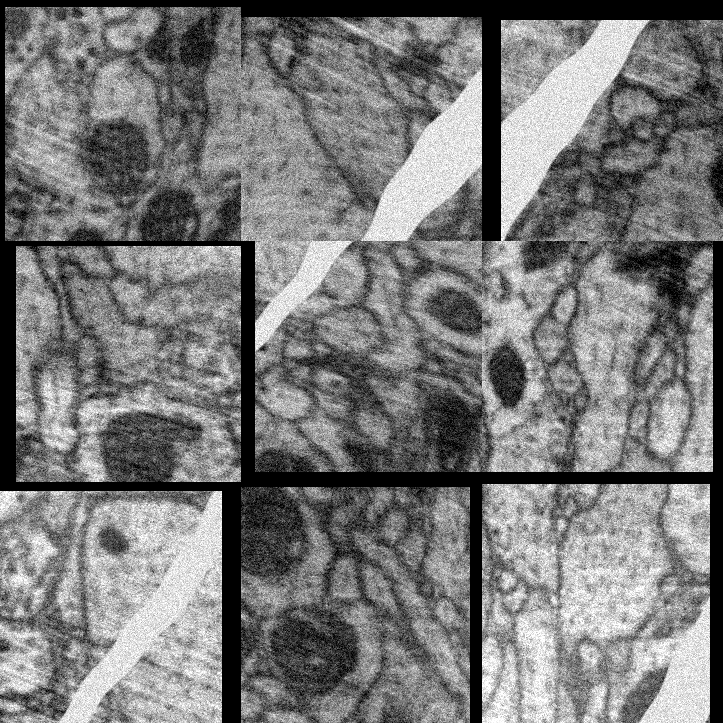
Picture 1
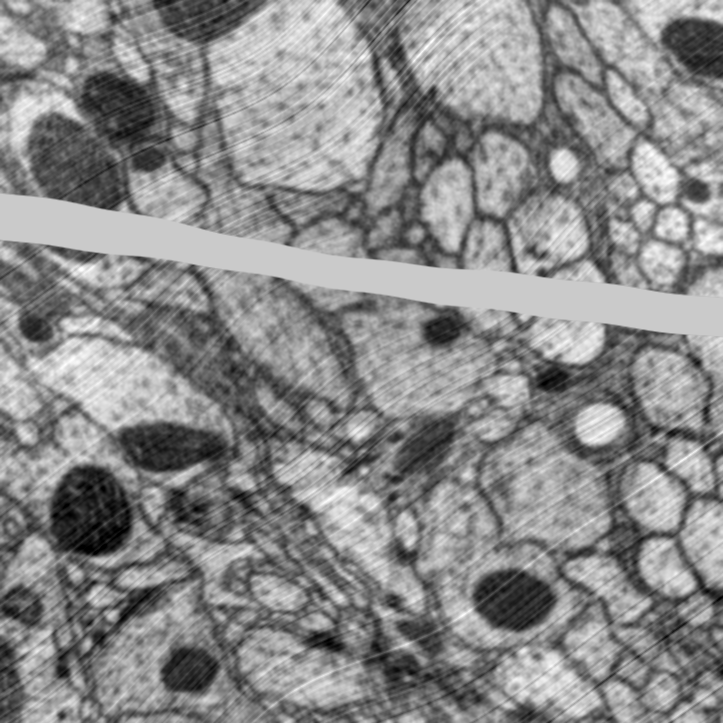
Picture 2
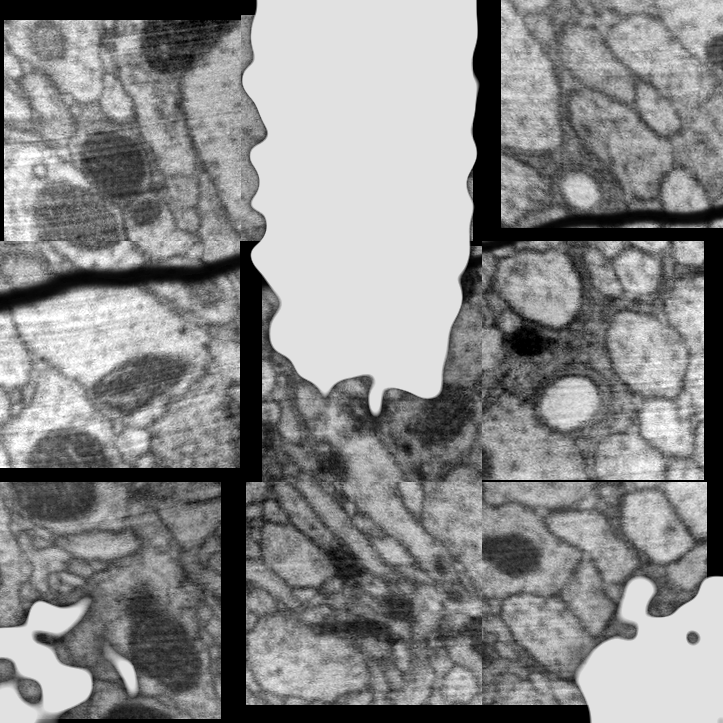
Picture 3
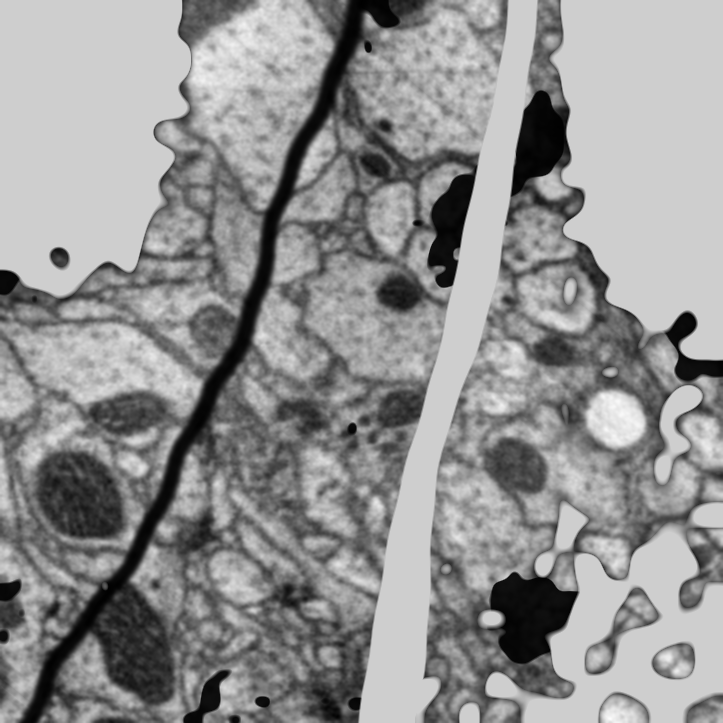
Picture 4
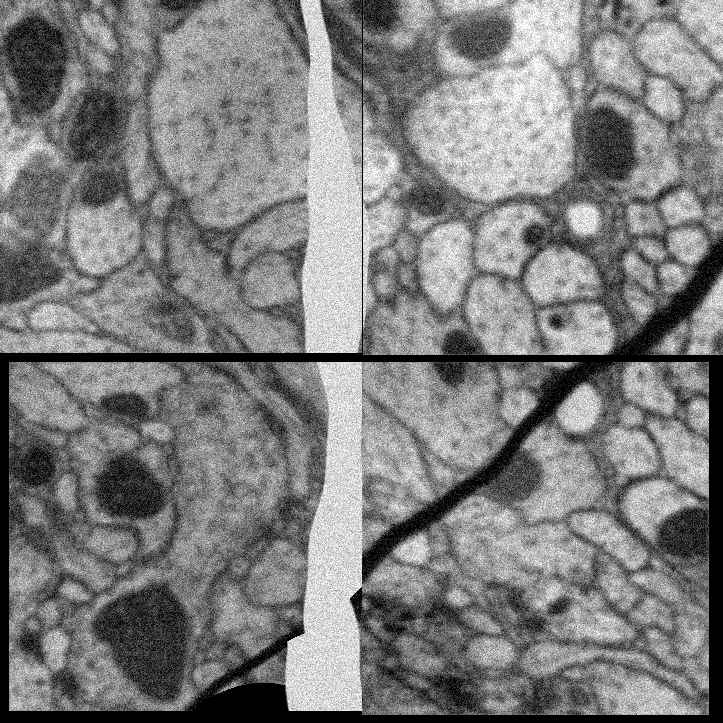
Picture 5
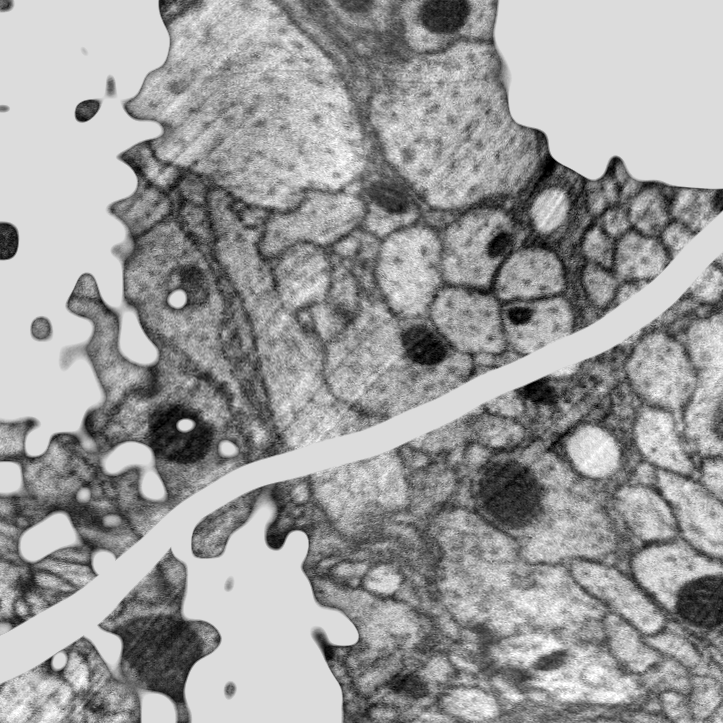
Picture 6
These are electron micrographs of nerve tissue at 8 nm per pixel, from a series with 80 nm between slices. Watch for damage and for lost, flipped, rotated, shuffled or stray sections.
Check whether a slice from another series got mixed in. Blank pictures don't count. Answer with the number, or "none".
1

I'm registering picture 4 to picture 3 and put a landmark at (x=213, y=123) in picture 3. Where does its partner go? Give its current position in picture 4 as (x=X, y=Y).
(x=224, y=96)

